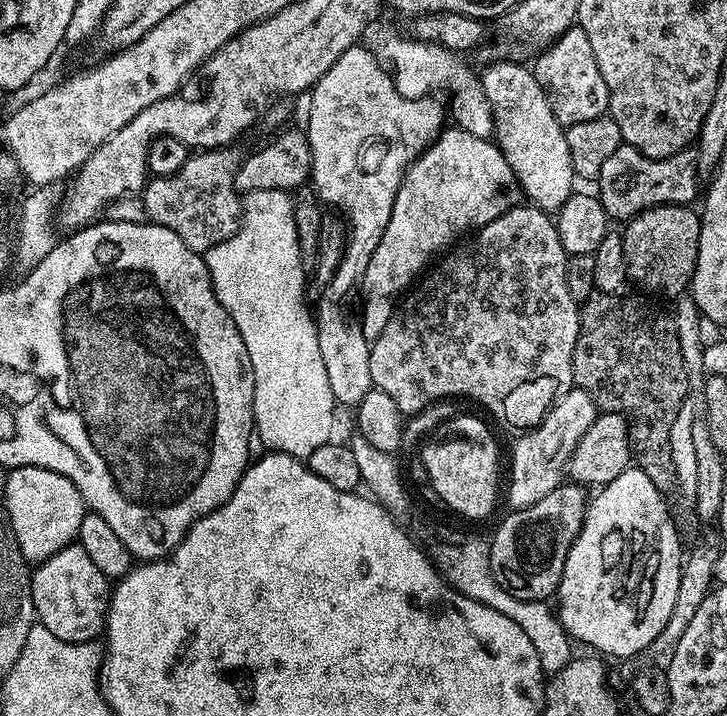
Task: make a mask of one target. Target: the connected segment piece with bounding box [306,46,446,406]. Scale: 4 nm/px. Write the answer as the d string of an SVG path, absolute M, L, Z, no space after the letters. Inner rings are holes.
M363 46L346 50L342 58L338 58L338 62L334 62L334 66L330 66L326 74L322 74L320 81L312 85L308 98L306 135L312 155L310 184L316 187L317 194L332 207L329 209L338 210L348 234L342 262L334 278L319 293L320 301L316 308L314 304L318 350L322 350L326 378L330 378L330 390L337 405L357 406L374 385L370 378L370 342L364 333L361 317L357 313L355 316L348 305L348 295L355 284L357 287L363 281L366 266L370 266L370 258L374 258L374 250L378 250L378 242L382 242L382 234L386 234L386 222L390 222L390 210L394 210L394 198L404 180L405 172L408 171L408 165L445 127L446 108L432 100L431 95L408 98L401 94L392 83L392 77L386 71L385 65Z

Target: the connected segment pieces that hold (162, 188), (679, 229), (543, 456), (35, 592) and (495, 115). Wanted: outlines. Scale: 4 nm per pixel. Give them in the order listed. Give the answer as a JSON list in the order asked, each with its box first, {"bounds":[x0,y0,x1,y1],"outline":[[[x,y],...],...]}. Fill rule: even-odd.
[{"bounds":[142,146,242,254],"outline":[[[225,146],[200,150],[189,155],[186,166],[182,166],[182,170],[178,170],[173,176],[152,176],[142,189],[145,217],[151,223],[178,234],[178,238],[198,254],[206,254],[214,246],[226,242],[226,238],[230,238],[240,229],[242,215],[242,196],[234,186],[242,156],[234,149],[235,147]]]},{"bounds":[622,204,701,296],"outline":[[[659,204],[650,207],[632,217],[622,230],[623,256],[625,273],[644,290],[664,296],[683,295],[691,285],[693,272],[696,269],[698,246],[701,238],[699,213],[693,207],[684,204]]]},{"bounds":[508,386,598,510],"outline":[[[575,386],[561,394],[544,415],[542,422],[535,428],[525,431],[524,436],[512,448],[512,477],[508,480],[508,508],[515,510],[534,506],[550,490],[560,487],[562,473],[567,469],[570,454],[578,444],[578,438],[590,430],[594,418],[598,415],[595,400],[586,394],[586,390]]]},{"bounds":[32,542,110,644],"outline":[[[79,542],[67,544],[58,554],[35,565],[32,572],[32,605],[36,608],[36,620],[54,638],[81,644],[96,640],[105,631],[108,614],[110,580],[90,562],[86,550]]]},{"bounds":[479,58,574,214],"outline":[[[500,58],[497,64],[479,73],[480,84],[492,110],[494,140],[501,156],[510,162],[510,170],[516,175],[519,191],[529,196],[535,207],[554,214],[570,198],[574,191],[574,173],[570,162],[570,150],[564,137],[565,125],[554,118],[542,86],[538,86],[531,67],[516,64],[515,59]]]}]

